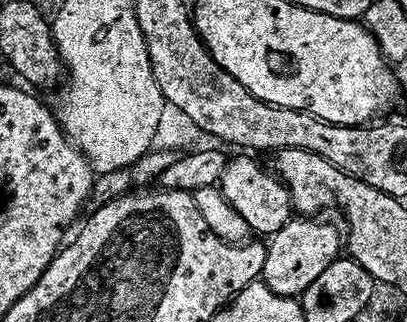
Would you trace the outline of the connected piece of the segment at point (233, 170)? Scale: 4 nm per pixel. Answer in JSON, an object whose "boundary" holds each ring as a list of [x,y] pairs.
{"boundary":[[[236,155],[240,156],[224,161],[224,169],[218,181],[219,190],[226,198],[226,202],[230,202],[230,206],[234,206],[234,210],[238,210],[242,218],[246,218],[249,229],[253,233],[261,232],[261,237],[270,237],[278,230],[282,230],[282,226],[286,226],[288,220],[293,219],[294,209],[288,193],[288,185],[276,175],[275,171],[268,169],[267,172],[256,161],[259,159],[255,155]]]}

